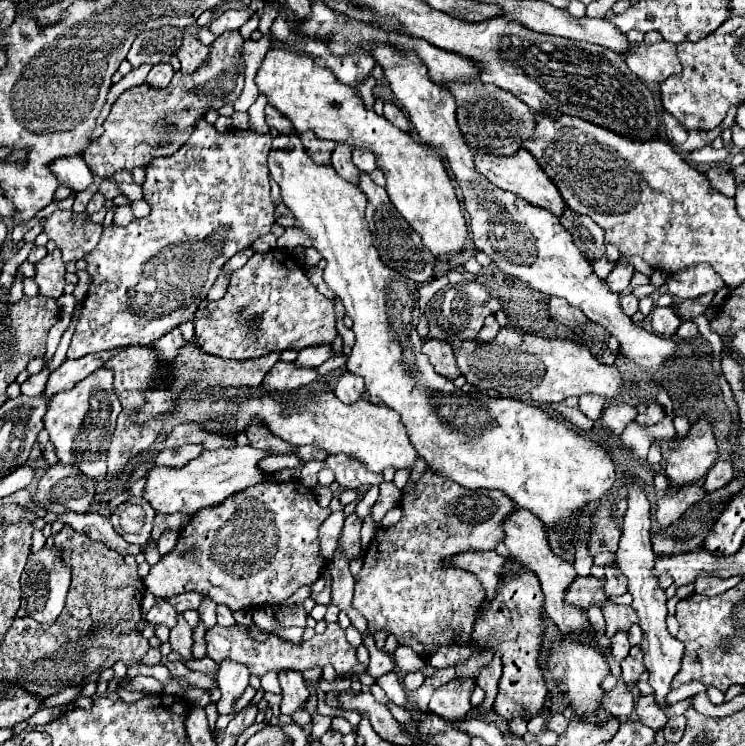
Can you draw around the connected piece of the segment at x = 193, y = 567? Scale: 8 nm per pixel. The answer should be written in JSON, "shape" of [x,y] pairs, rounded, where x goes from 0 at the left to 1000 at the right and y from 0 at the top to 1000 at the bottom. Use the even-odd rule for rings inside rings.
{"shape":[[[354,645],[349,650],[341,650],[338,655],[309,664],[301,677],[266,682],[244,709],[234,739],[217,744],[217,749],[201,760],[201,768],[193,773],[193,787],[207,800],[217,803],[228,803],[250,792],[274,795],[287,808],[301,808],[311,819],[336,816],[357,808],[373,811],[397,790],[403,790],[405,784],[419,784],[430,773],[435,763],[435,747],[427,739],[427,706],[435,696],[438,682],[427,677],[421,661],[405,647]],[[255,736],[266,736],[268,741],[263,741],[260,749],[244,749],[244,744]]]}

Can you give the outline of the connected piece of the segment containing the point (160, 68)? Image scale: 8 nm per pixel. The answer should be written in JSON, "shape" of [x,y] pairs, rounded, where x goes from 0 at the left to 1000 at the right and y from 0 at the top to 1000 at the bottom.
{"shape":[[[215,84],[215,87],[204,90],[204,95],[196,103],[196,111],[204,114],[204,117],[223,117],[231,109],[231,101],[234,101],[231,87],[228,84]]]}

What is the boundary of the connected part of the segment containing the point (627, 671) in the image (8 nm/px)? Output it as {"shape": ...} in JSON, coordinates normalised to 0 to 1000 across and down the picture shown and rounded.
{"shape":[[[859,865],[848,867],[846,870],[846,878],[835,886],[835,913],[846,921],[846,918],[854,918],[859,905],[864,902],[864,875],[859,870]]]}

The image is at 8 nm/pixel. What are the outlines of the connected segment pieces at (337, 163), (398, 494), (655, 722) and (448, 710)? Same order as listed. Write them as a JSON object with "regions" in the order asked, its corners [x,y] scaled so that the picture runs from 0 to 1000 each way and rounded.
{"regions":[[[[454,192],[448,205],[446,205],[446,224],[451,227],[451,232],[467,243],[472,243],[478,248],[478,237],[481,237],[481,227],[478,221],[472,221],[472,197]]],[[[513,647],[510,650],[510,666],[507,666],[505,677],[499,680],[502,712],[510,709],[510,696],[518,690],[518,685],[523,685],[526,680],[532,680],[537,669],[540,669],[540,658],[534,658],[526,647]]],[[[867,932],[867,934],[859,934],[856,942],[854,942],[854,956],[859,961],[859,966],[875,977],[886,977],[894,972],[897,961],[891,958],[891,950],[889,945],[881,940],[878,932]]],[[[609,910],[601,918],[593,918],[583,926],[577,940],[577,953],[591,958],[599,966],[620,966],[634,950],[631,926],[636,921],[634,910]]]]}

